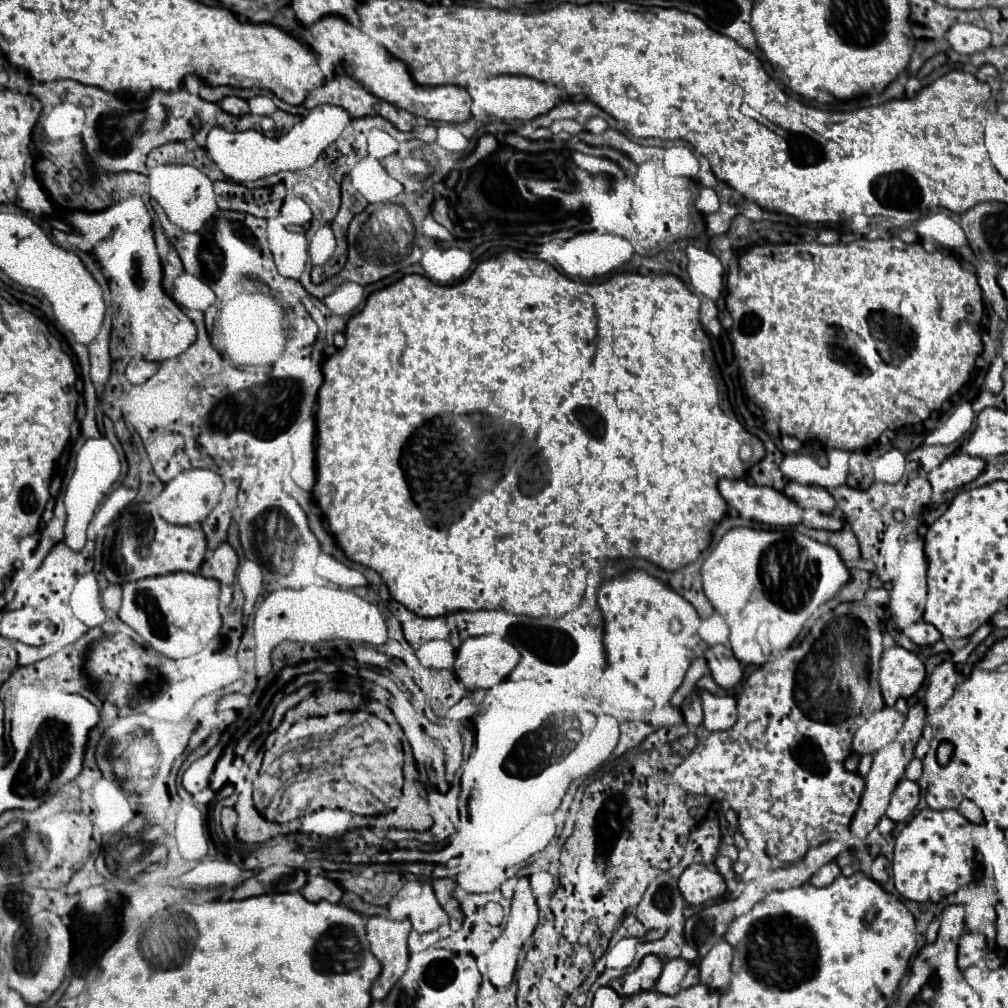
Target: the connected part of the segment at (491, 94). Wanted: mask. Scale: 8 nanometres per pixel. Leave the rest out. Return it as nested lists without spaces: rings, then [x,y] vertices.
[[[498,75],[498,77],[478,81],[478,83],[470,85],[468,93],[474,99],[474,107],[484,109],[488,115],[504,119],[504,121],[510,121],[510,119],[532,121],[532,119],[552,111],[562,99],[562,89],[560,87],[556,87],[552,83],[532,79],[528,75]]]

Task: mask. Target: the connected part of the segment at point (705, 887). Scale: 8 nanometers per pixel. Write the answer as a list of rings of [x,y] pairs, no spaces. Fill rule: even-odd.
[[[690,865],[678,879],[678,889],[686,903],[702,905],[708,899],[718,899],[726,893],[726,883],[718,871],[708,869],[706,865]]]

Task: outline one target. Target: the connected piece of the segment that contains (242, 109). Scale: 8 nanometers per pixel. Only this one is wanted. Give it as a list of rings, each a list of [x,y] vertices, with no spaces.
[[[226,97],[224,101],[220,101],[220,107],[224,111],[228,111],[230,115],[236,115],[236,117],[250,113],[248,111],[248,103],[244,99],[238,99],[238,97]]]

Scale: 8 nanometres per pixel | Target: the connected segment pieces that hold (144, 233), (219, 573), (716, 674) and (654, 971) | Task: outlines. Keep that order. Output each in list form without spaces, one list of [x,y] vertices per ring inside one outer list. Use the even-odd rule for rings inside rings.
[[[138,197],[124,199],[114,207],[92,213],[94,215],[94,231],[90,235],[82,235],[90,239],[90,251],[98,259],[102,273],[116,281],[122,291],[122,305],[130,315],[130,333],[134,337],[134,349],[144,361],[162,363],[166,359],[174,359],[184,353],[196,341],[194,323],[182,313],[180,307],[162,291],[162,267],[156,253],[154,237],[152,237],[152,219],[144,207],[144,201]]]
[[[222,543],[204,561],[204,565],[200,569],[202,577],[210,577],[220,583],[220,601],[224,605],[230,605],[230,601],[232,601],[232,587],[234,587],[236,569],[238,569],[238,555],[228,543]]]
[[[716,645],[706,651],[710,673],[722,689],[734,689],[742,681],[742,665],[730,647]]]
[[[646,955],[642,959],[642,965],[624,975],[624,977],[618,977],[610,983],[610,987],[620,995],[620,997],[632,997],[640,991],[652,991],[654,989],[654,983],[656,979],[660,977],[660,971],[662,971],[662,963],[660,959],[656,959],[654,955]]]

